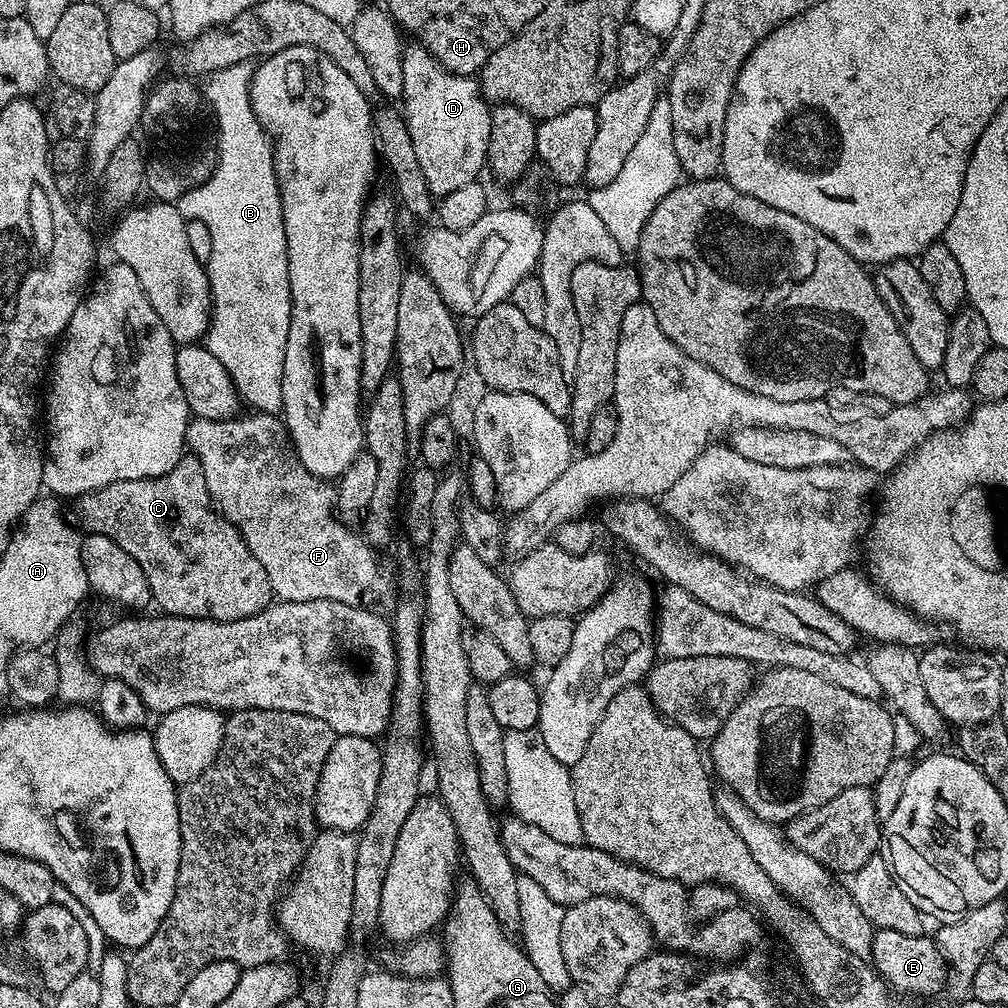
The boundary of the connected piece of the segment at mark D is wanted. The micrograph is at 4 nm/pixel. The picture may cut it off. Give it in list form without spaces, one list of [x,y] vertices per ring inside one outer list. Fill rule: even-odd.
[[[409,43],[404,48],[402,62],[402,115],[410,130],[410,142],[414,142],[414,151],[418,154],[418,166],[426,176],[426,186],[433,197],[439,198],[474,182],[485,171],[490,146],[490,111],[489,101],[485,100],[479,83],[473,77],[459,76],[447,72],[439,62],[428,54],[421,44]]]

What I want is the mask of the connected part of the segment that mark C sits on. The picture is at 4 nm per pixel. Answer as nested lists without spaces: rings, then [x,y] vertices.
[[[185,454],[178,462],[178,466],[174,466],[174,470],[170,470],[161,476],[146,478],[145,480],[114,482],[110,486],[99,488],[97,492],[87,492],[85,496],[75,497],[73,504],[76,504],[72,508],[73,514],[76,515],[74,524],[81,533],[90,536],[102,534],[106,538],[110,538],[110,542],[118,542],[118,546],[122,546],[122,550],[126,550],[126,554],[130,554],[130,558],[134,558],[134,562],[138,562],[138,566],[142,566],[142,574],[146,576],[146,582],[152,591],[155,607],[160,607],[157,609],[161,613],[169,616],[193,616],[199,620],[241,620],[258,614],[263,608],[267,608],[269,604],[273,603],[274,597],[270,586],[270,578],[266,578],[266,570],[262,570],[262,562],[258,562],[258,558],[254,558],[254,554],[250,554],[246,542],[240,537],[235,526],[213,507],[206,486],[206,478],[202,474],[202,466],[196,456]]]

